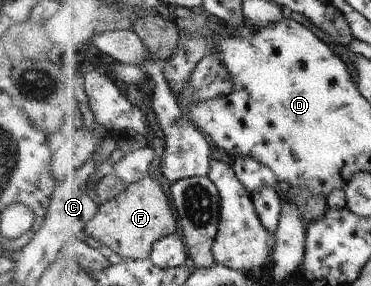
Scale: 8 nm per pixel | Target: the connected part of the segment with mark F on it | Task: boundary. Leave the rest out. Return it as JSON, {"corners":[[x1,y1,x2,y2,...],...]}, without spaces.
{"corners":[[148,176,129,184,129,188,117,198,101,204,98,215,90,221,86,230,104,243,109,251,119,253,126,260,147,260,152,258,157,241,178,231,178,219,162,183]]}

